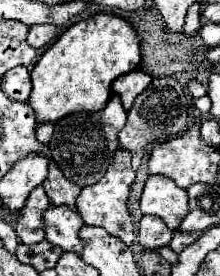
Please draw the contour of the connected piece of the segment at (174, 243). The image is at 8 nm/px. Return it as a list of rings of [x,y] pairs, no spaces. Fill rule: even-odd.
[[[173,232],[173,240],[171,240],[171,244],[169,244],[169,248],[173,250],[173,252],[183,252],[189,244],[193,244],[199,236],[201,236],[203,232],[195,232],[195,234],[181,234],[181,232]]]

